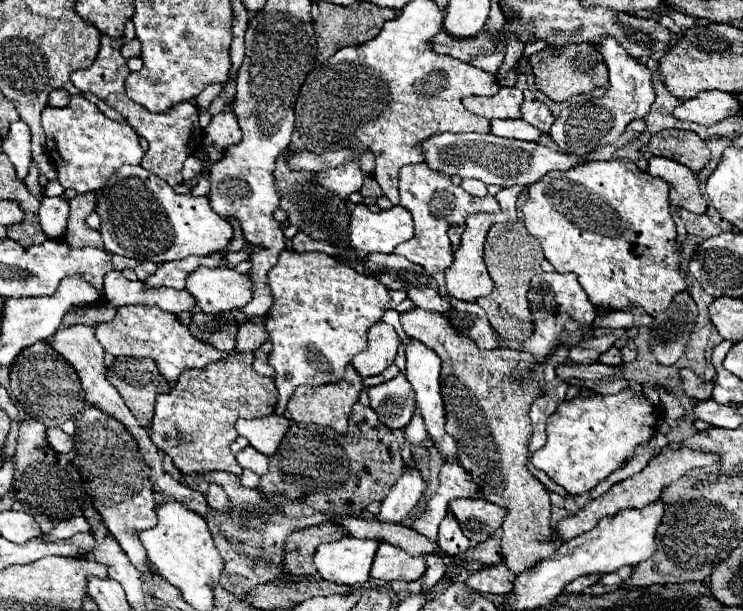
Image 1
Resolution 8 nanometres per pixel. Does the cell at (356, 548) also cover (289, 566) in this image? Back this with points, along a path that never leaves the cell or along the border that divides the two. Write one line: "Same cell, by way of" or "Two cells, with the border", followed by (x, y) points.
Two cells, with the border (318, 575), (313, 560), (317, 548), (320, 545), (323, 545), (324, 543), (334, 542), (338, 541), (338, 539), (343, 539), (345, 535)

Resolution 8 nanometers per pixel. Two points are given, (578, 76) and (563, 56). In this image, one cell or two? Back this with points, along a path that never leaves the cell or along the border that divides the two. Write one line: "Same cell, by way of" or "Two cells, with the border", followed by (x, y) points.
Same cell, by way of (568, 71)

